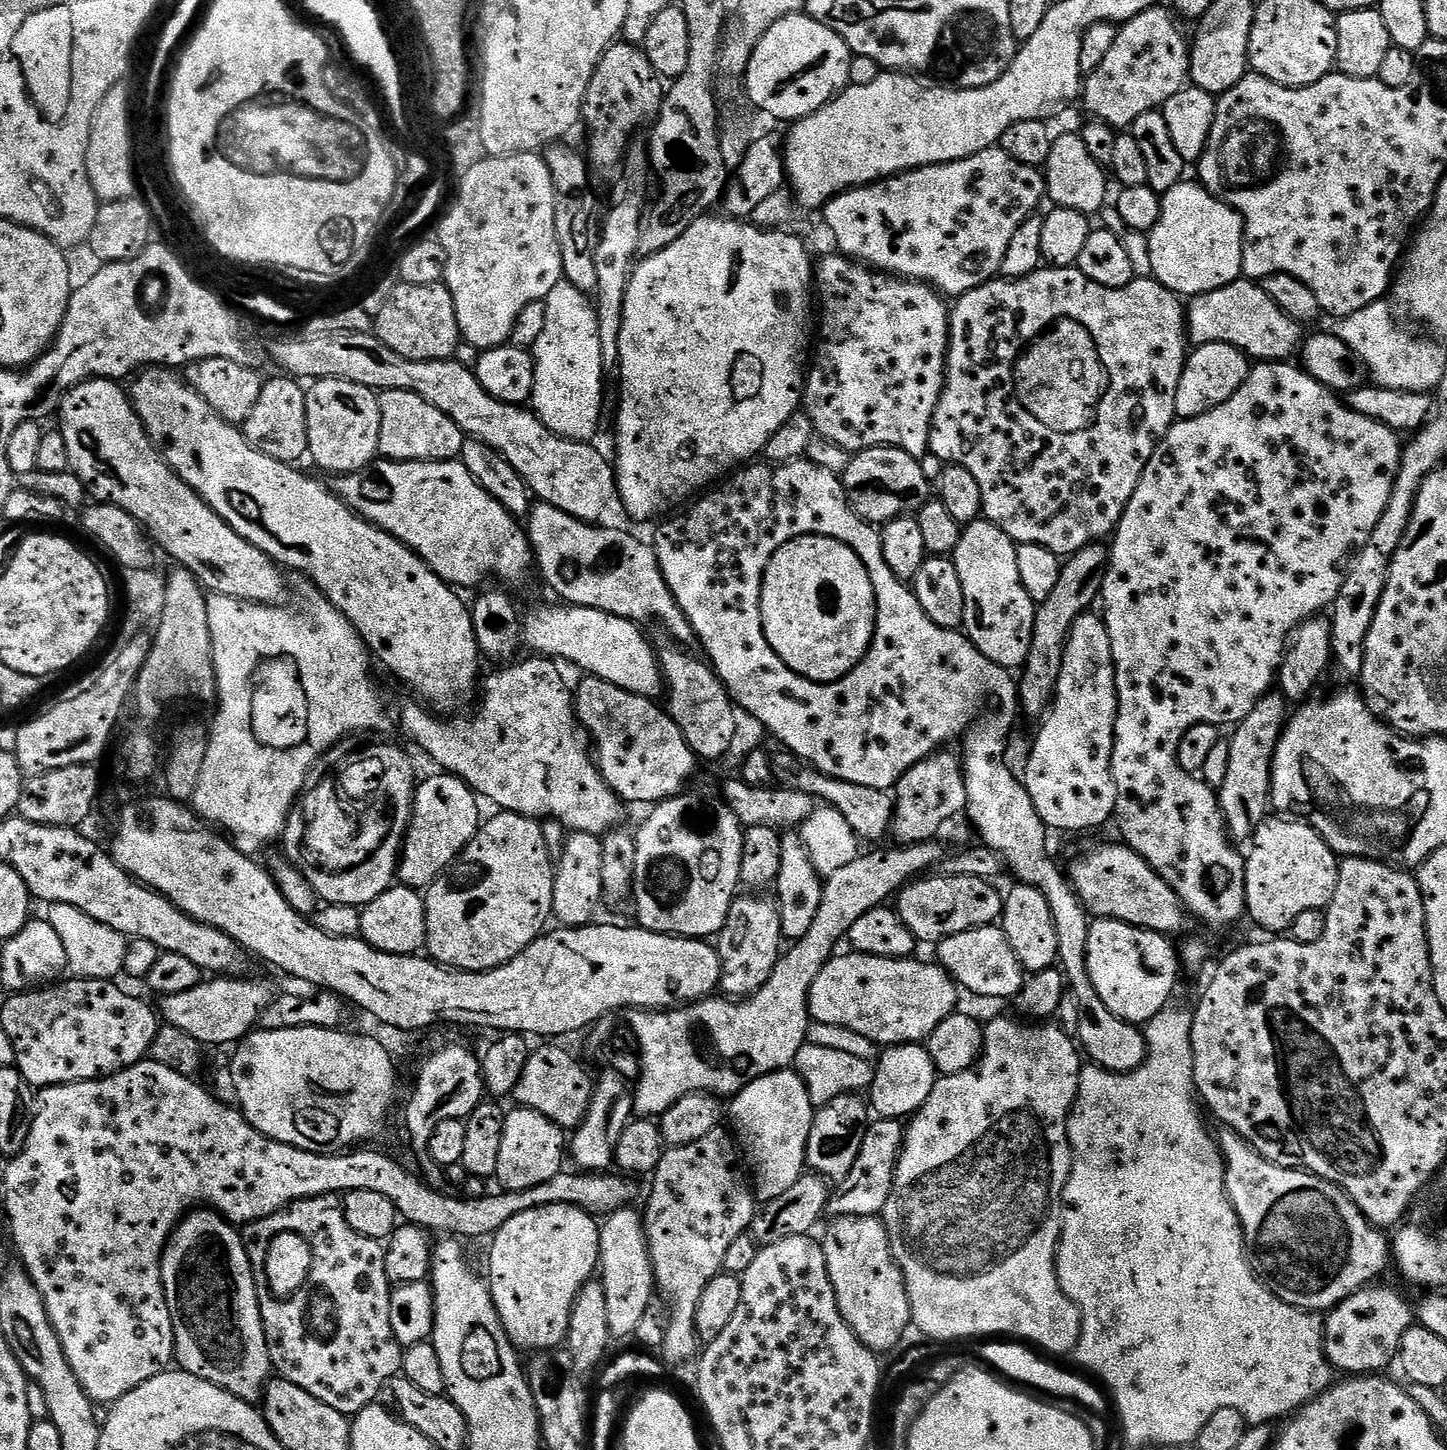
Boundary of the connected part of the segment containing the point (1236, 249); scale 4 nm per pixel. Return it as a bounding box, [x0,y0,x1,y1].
[1146,183,1244,298]

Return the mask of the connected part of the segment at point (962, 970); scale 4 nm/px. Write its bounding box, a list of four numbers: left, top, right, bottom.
[935,924,1026,1001]

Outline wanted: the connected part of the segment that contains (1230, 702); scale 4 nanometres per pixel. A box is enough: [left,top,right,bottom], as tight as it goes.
[1102,362,1402,928]

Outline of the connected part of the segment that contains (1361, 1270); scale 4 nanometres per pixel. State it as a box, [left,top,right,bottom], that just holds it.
[1218,1130,1390,1314]

